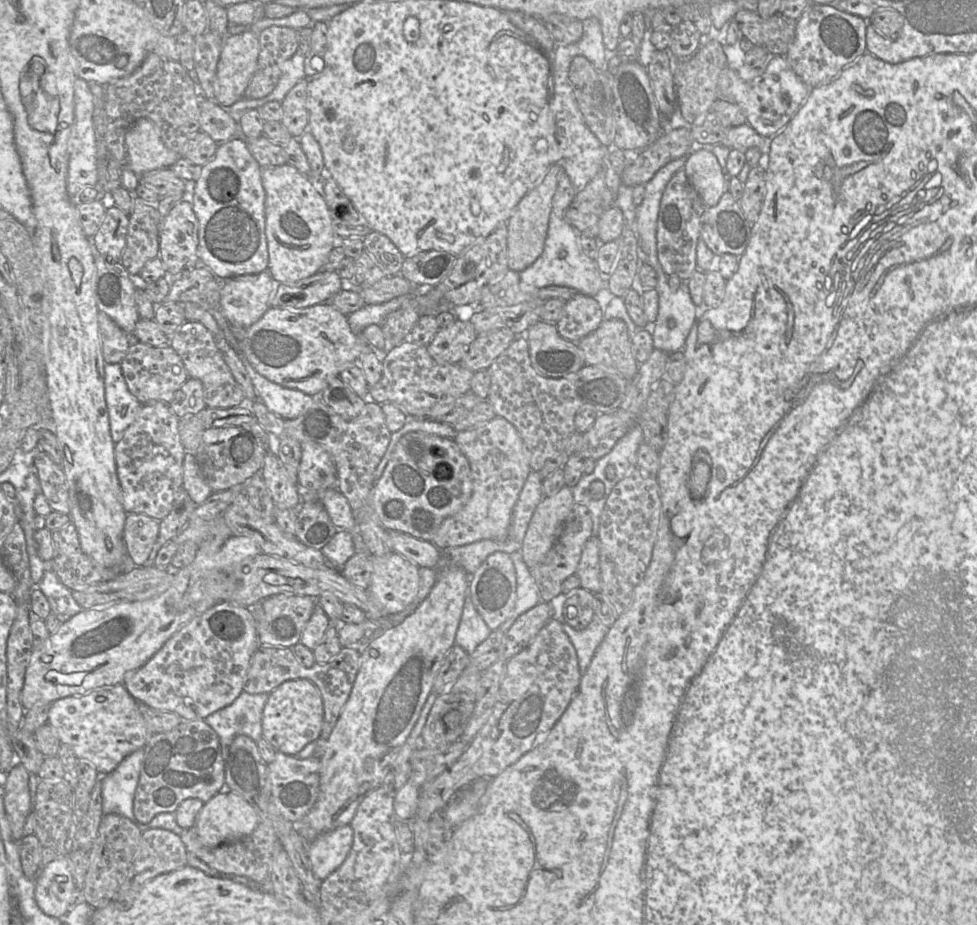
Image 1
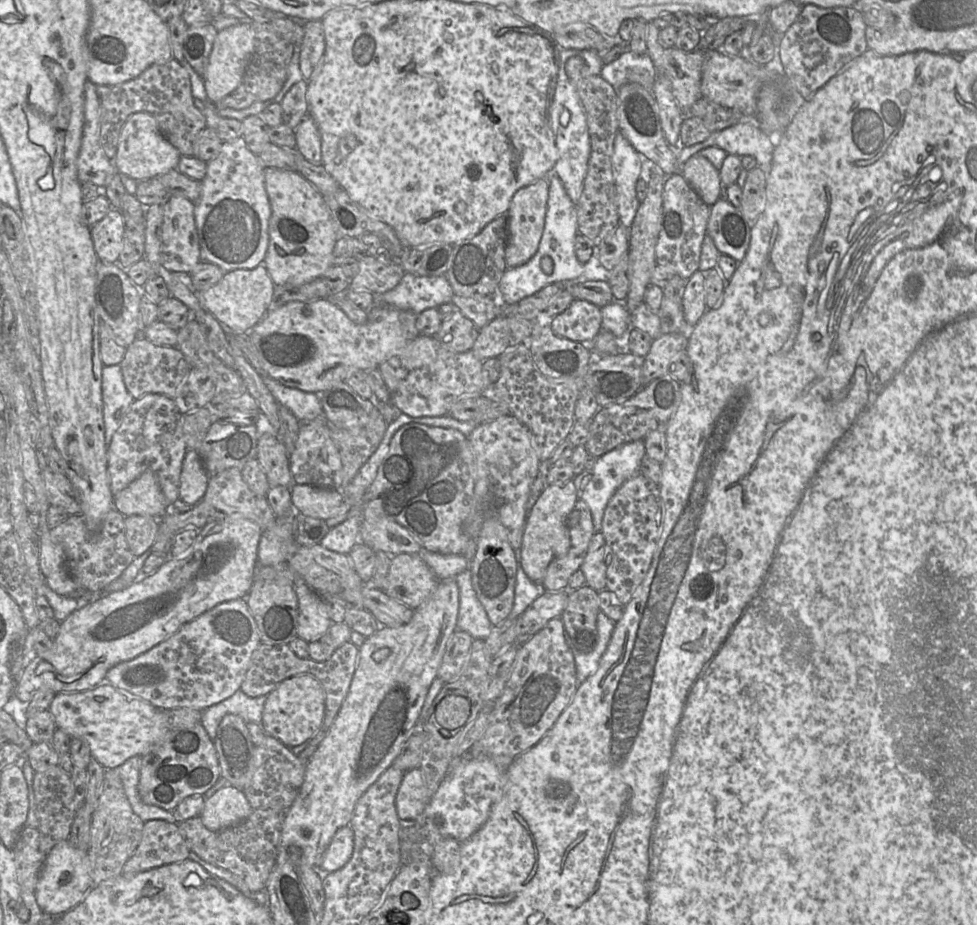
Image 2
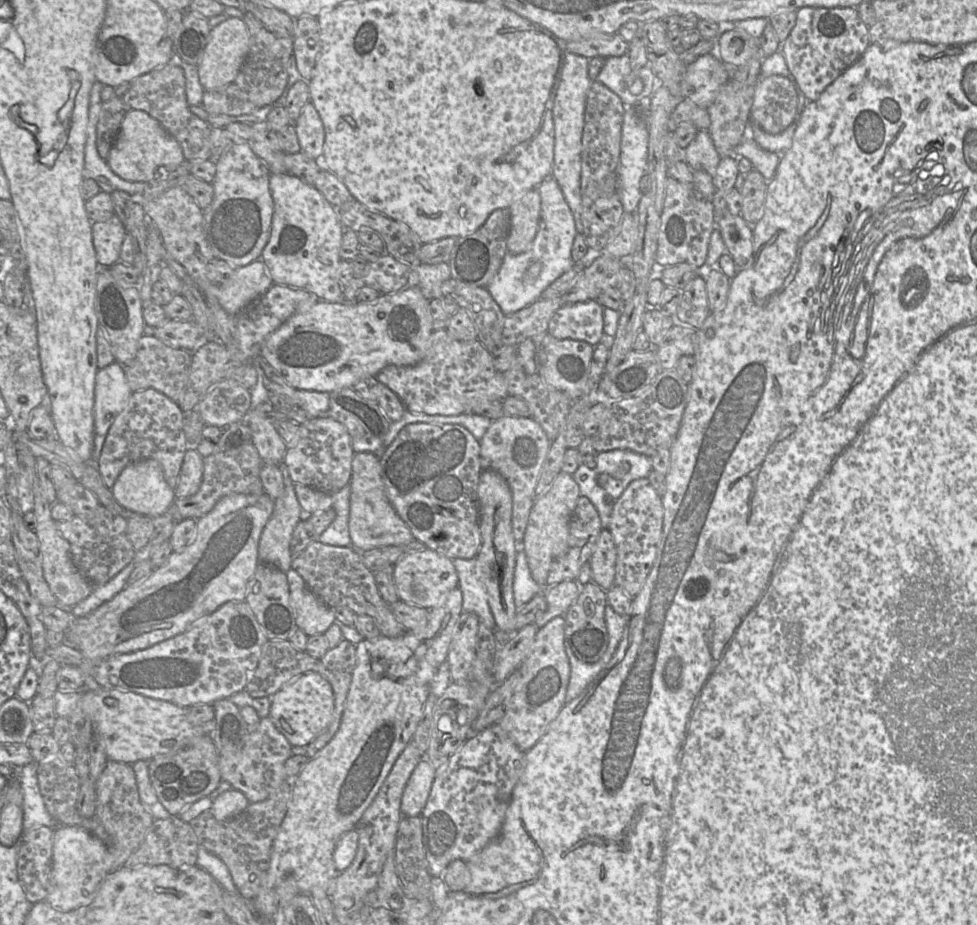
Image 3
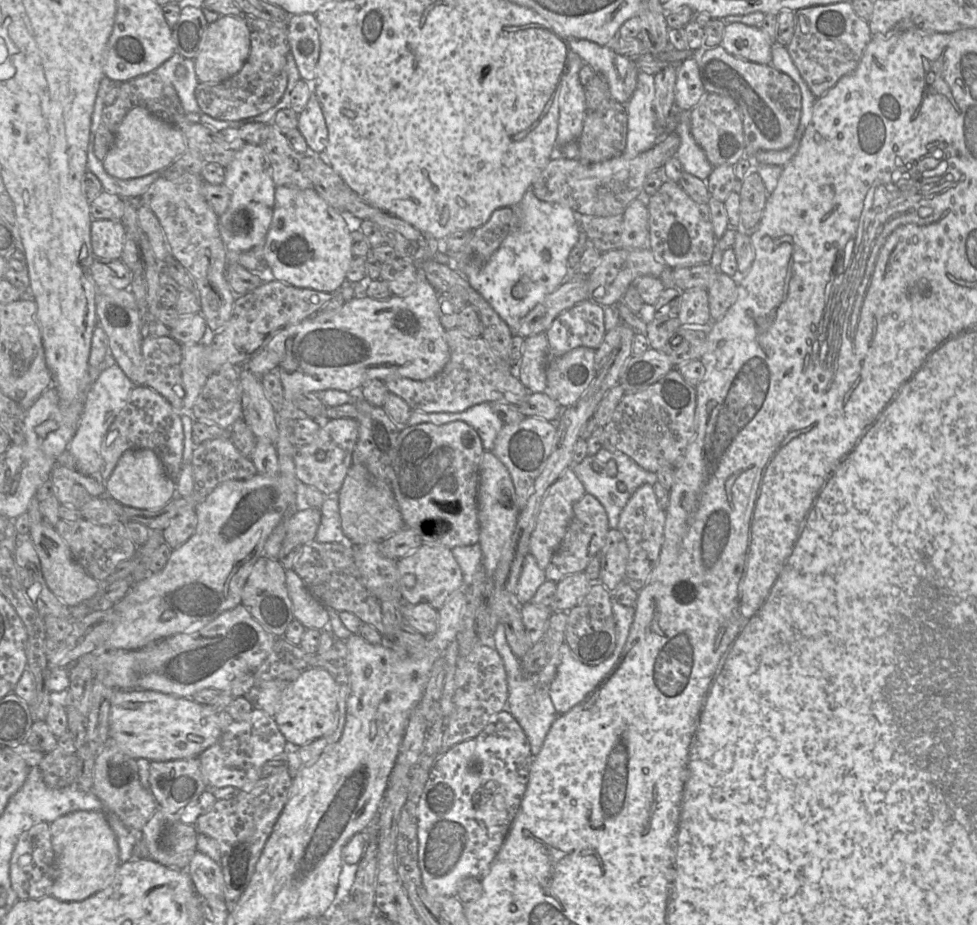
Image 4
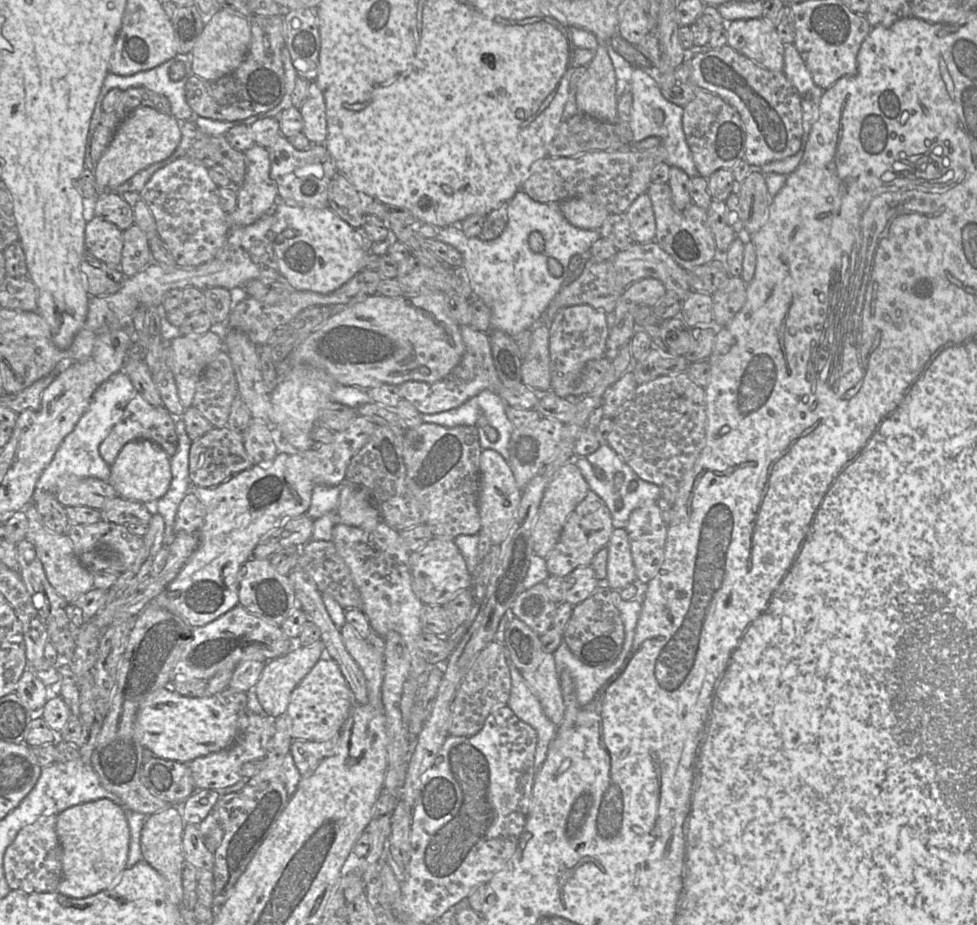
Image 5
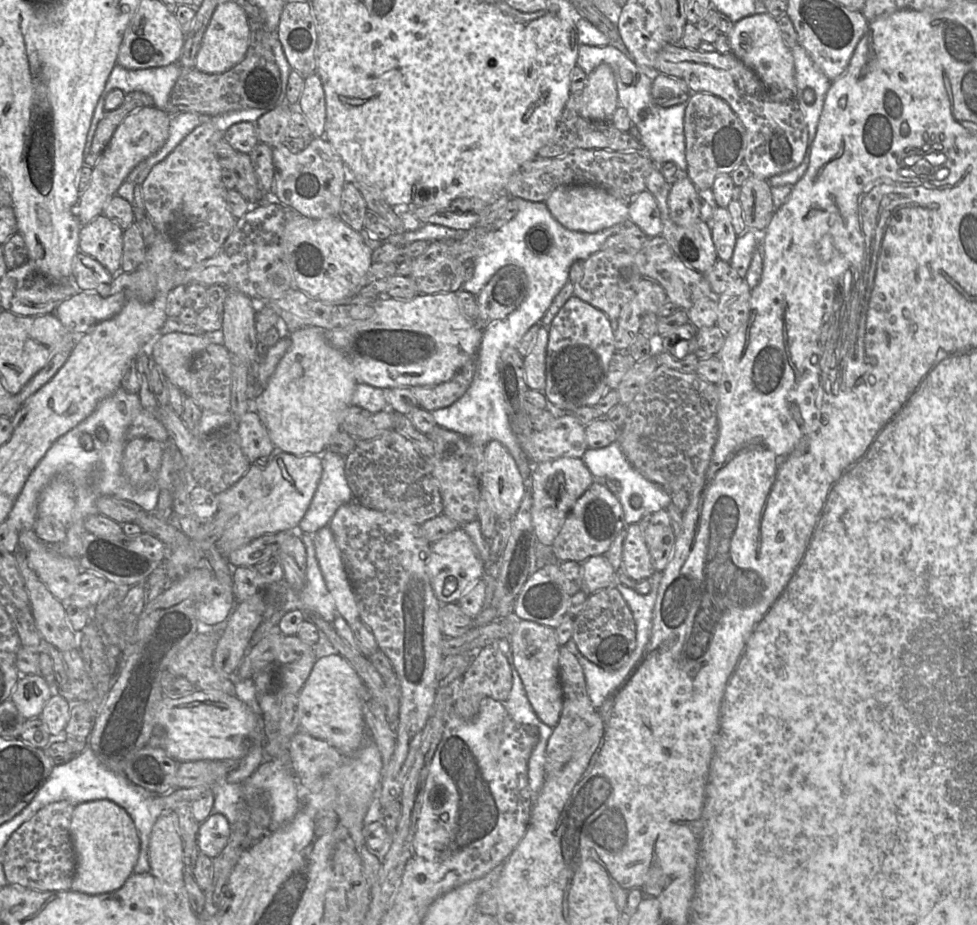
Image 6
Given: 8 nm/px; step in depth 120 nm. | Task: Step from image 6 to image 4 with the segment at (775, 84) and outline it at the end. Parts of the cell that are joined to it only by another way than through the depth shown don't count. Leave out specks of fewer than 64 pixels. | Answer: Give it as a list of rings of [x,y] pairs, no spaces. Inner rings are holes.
[[[729,23],[724,29],[720,46],[734,56],[770,65],[772,44],[769,37],[758,27]]]

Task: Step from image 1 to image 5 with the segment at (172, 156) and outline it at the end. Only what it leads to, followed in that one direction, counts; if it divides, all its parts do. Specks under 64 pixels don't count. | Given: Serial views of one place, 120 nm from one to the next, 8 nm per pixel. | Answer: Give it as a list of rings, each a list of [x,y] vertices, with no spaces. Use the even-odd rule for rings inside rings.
[[[139,106],[118,125],[111,142],[96,163],[94,175],[99,192],[116,192],[118,186],[153,163],[169,157],[181,140],[180,121],[172,114]]]

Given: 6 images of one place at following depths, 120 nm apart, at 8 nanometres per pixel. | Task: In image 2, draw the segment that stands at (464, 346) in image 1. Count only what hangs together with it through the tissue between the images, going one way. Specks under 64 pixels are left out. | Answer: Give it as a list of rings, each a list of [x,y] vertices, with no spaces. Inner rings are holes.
[[[458,308],[452,316],[443,320],[434,336],[445,348],[455,353],[462,353],[473,348],[479,329],[472,320],[464,316]]]

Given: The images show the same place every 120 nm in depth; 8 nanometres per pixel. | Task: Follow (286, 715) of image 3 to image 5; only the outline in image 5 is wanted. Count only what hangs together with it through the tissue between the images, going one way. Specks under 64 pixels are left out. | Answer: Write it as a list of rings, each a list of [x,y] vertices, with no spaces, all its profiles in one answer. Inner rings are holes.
[[[321,658],[290,695],[286,715],[291,720],[293,741],[327,741],[337,737],[355,705],[353,692],[338,664],[331,658]]]

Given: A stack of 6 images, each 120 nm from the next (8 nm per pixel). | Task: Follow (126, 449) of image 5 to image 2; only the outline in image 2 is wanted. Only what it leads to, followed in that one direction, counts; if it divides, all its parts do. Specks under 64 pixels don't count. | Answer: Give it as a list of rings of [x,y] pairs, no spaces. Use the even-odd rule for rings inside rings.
[[[146,471],[113,498],[114,508],[123,516],[149,516],[162,519],[168,512],[167,501],[154,472]]]

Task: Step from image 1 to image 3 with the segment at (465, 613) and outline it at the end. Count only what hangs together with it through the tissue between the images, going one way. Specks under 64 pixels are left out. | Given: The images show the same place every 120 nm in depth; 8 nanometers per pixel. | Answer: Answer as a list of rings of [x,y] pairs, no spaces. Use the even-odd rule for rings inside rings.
[[[456,558],[452,562],[458,575],[458,588],[462,592],[463,612],[476,614],[479,623],[484,624],[494,633],[496,624],[487,601],[477,558]]]

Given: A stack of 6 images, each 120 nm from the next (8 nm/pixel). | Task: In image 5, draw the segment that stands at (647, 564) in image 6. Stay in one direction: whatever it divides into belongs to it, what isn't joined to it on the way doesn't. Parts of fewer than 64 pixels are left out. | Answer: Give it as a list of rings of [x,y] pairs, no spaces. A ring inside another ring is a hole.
[[[615,528],[613,530],[607,549],[605,584],[612,591],[620,591],[637,581],[630,542],[625,528]]]

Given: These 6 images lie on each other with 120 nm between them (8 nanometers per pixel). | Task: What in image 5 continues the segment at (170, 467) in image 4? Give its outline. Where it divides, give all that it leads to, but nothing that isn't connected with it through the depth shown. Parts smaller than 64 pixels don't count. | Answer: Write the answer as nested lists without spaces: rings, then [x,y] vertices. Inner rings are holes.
[[[136,394],[126,406],[121,419],[100,444],[100,456],[111,466],[125,444],[136,440],[149,440],[159,445],[169,457],[172,457],[177,450],[178,444],[175,425],[176,418],[169,413],[164,405],[158,407],[153,406],[140,394]]]

